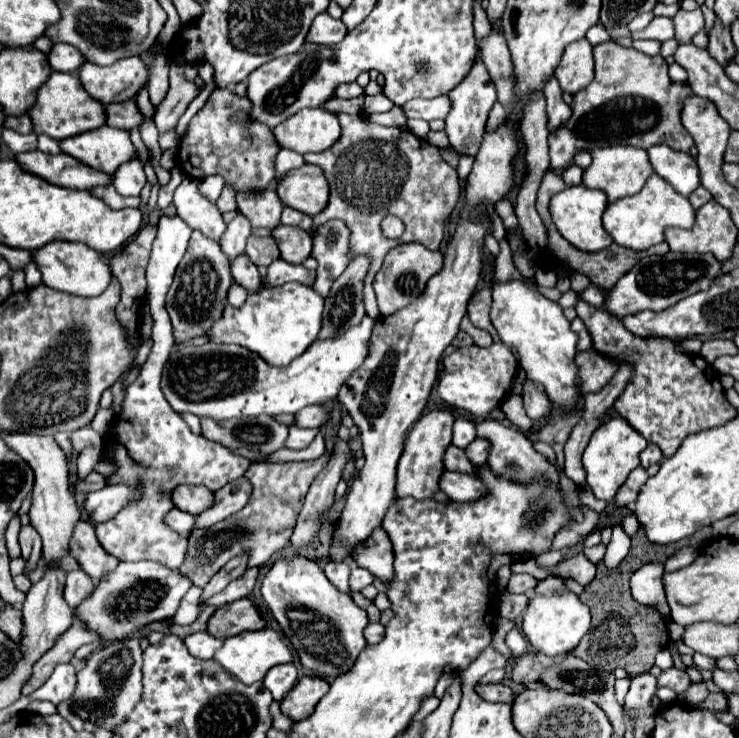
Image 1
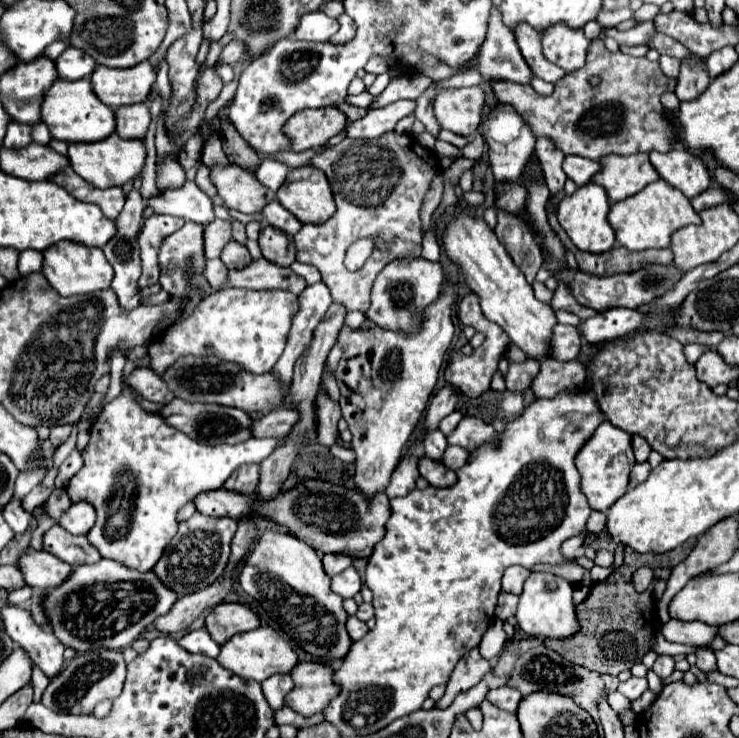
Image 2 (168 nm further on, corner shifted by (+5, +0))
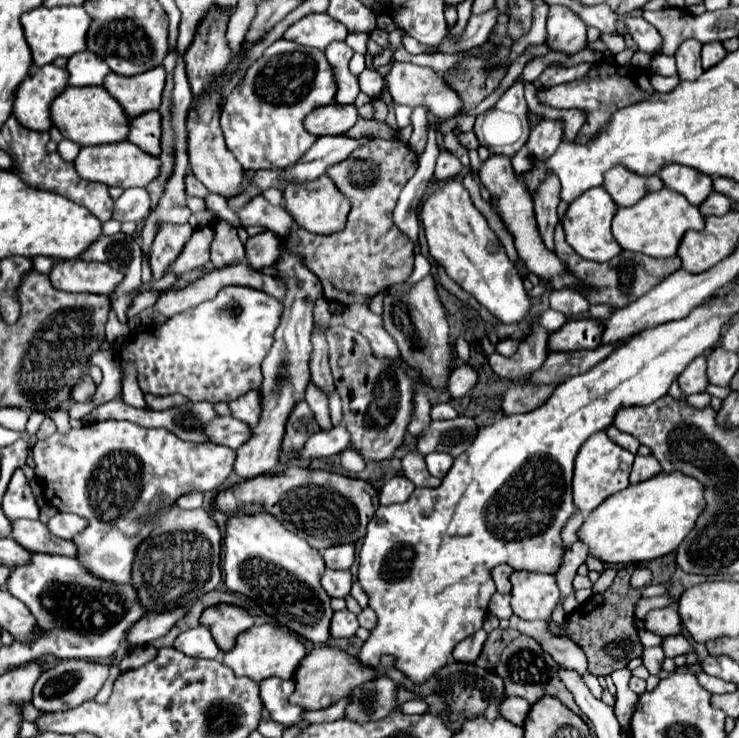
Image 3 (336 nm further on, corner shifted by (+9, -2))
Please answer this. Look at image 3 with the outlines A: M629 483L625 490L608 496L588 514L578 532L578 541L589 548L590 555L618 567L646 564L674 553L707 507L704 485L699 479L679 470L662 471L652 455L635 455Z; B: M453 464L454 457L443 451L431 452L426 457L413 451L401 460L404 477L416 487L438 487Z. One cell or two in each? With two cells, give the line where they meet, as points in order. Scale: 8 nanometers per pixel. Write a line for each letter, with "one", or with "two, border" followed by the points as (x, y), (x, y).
A: two, border (661, 471), (642, 481), (630, 484)
B: two, border (424, 457), (427, 470), (432, 475), (441, 479)

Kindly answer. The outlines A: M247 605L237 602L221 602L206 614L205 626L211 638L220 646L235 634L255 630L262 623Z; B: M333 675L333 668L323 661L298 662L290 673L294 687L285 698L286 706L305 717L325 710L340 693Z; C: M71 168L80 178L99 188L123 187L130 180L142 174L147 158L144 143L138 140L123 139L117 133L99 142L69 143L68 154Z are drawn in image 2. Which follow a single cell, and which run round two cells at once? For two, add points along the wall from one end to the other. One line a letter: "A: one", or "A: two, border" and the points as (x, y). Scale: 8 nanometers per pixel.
A: one
B: one
C: one

